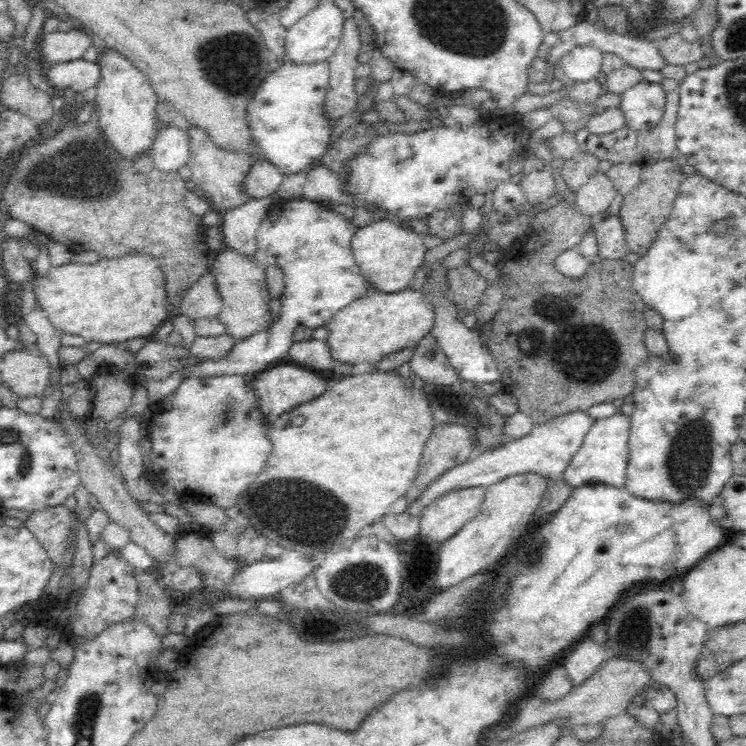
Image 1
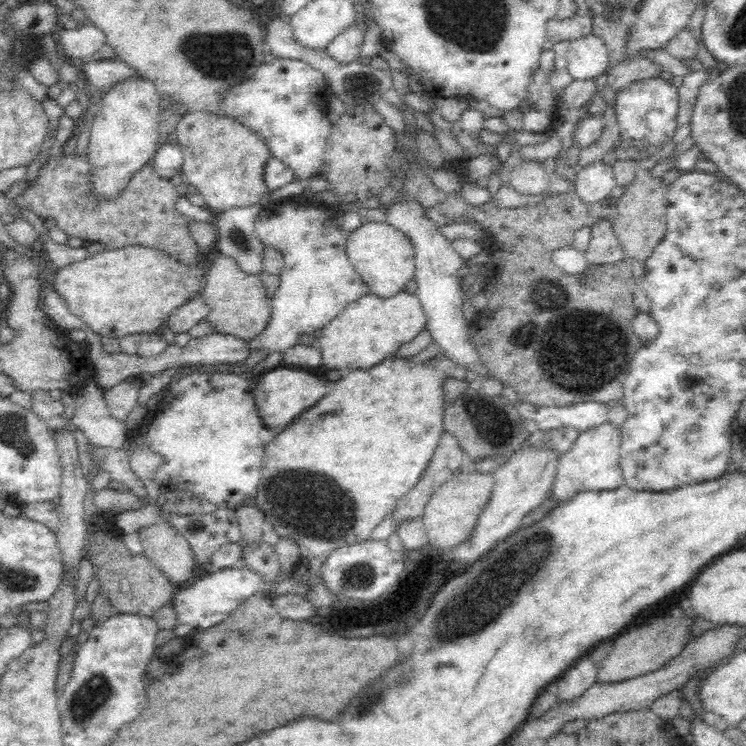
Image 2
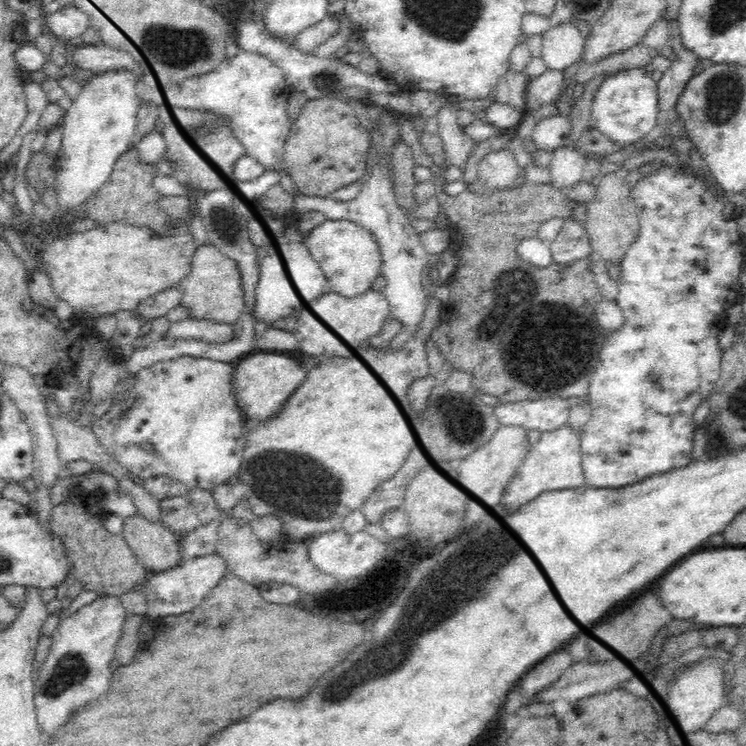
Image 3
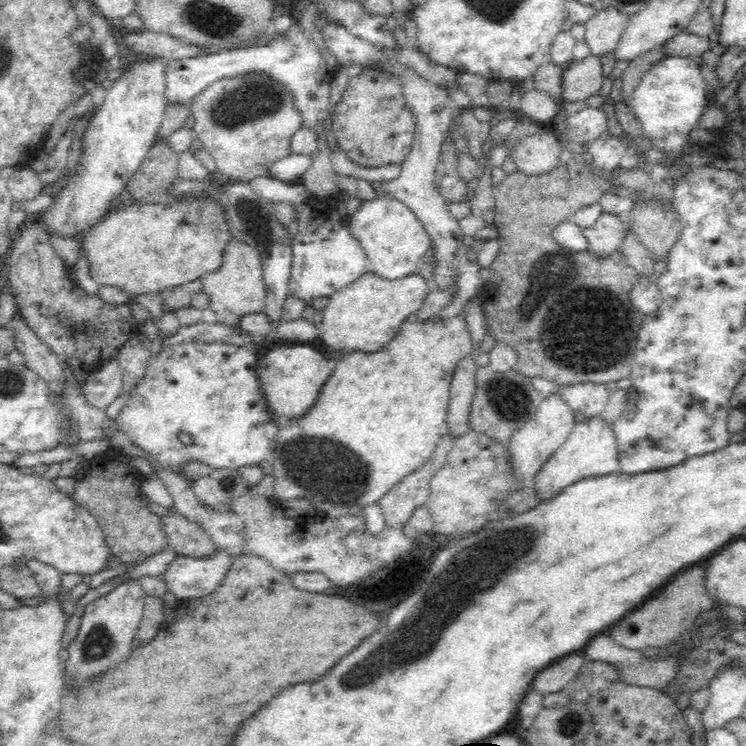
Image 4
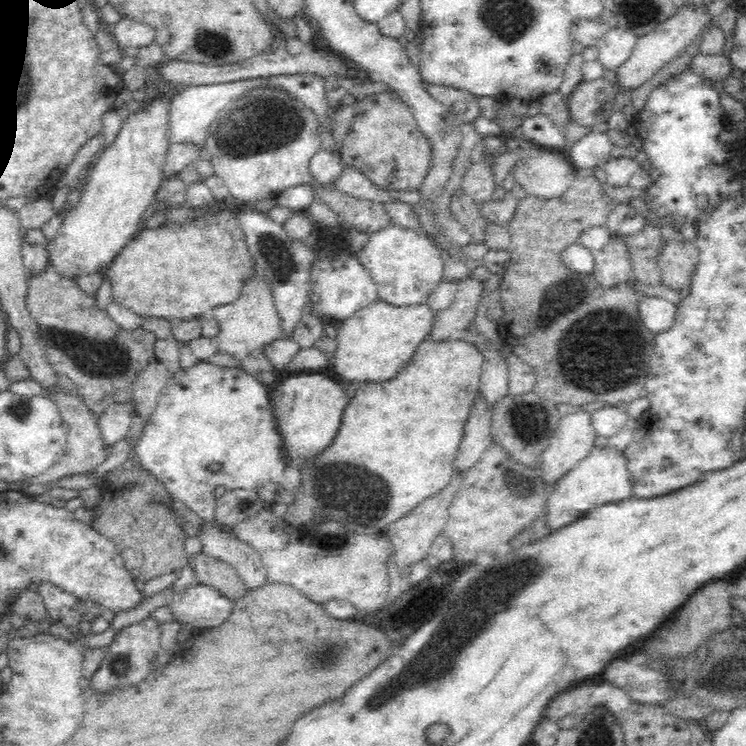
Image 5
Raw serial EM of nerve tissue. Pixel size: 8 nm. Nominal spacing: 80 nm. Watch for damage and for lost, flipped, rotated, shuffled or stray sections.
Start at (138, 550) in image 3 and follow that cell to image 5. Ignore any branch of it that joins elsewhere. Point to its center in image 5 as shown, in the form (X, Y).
(209, 571)

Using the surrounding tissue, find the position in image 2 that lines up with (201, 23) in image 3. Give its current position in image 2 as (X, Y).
(235, 27)

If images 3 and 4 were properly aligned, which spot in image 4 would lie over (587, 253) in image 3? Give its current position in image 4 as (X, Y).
(627, 240)

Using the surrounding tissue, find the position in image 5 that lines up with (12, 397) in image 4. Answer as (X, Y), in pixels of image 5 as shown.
(27, 428)

